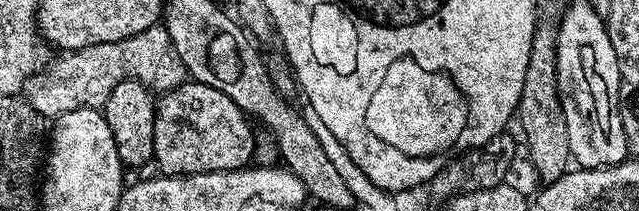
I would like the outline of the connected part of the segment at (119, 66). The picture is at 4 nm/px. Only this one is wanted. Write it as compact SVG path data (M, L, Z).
M162 24L146 28L146 32L138 32L129 38L123 38L110 44L98 44L90 48L73 50L60 56L60 59L49 61L39 74L33 74L24 84L23 97L44 118L55 120L61 118L66 112L74 112L82 108L100 110L110 100L110 92L118 84L127 81L140 82L153 92L165 92L182 85L186 81L186 71L174 44Z

